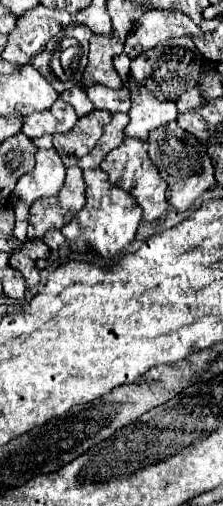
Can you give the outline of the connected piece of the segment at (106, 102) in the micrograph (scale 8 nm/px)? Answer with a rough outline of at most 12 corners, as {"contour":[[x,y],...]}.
{"contour":[[103,84],[87,88],[95,108],[111,114],[129,112],[127,86],[113,90]]}

